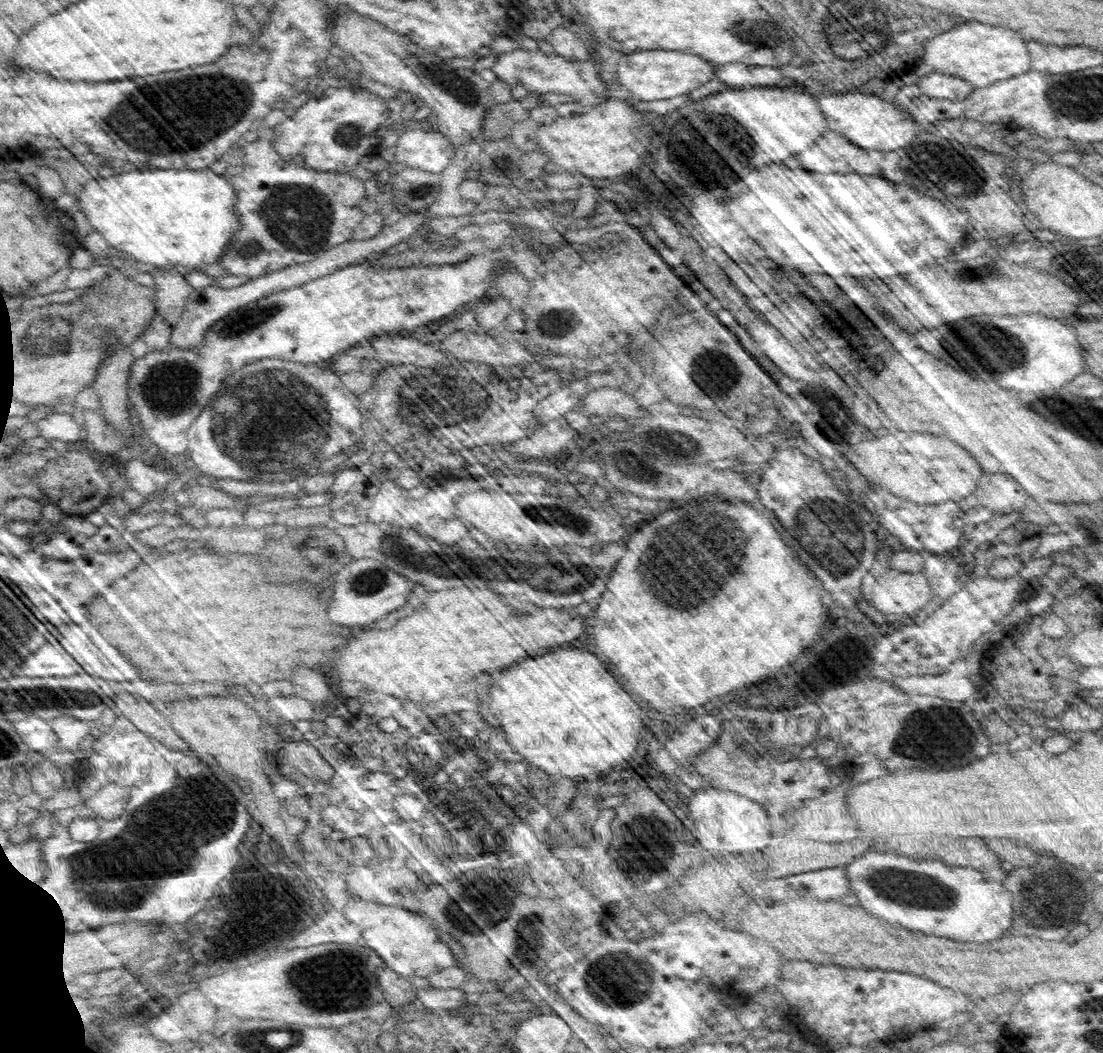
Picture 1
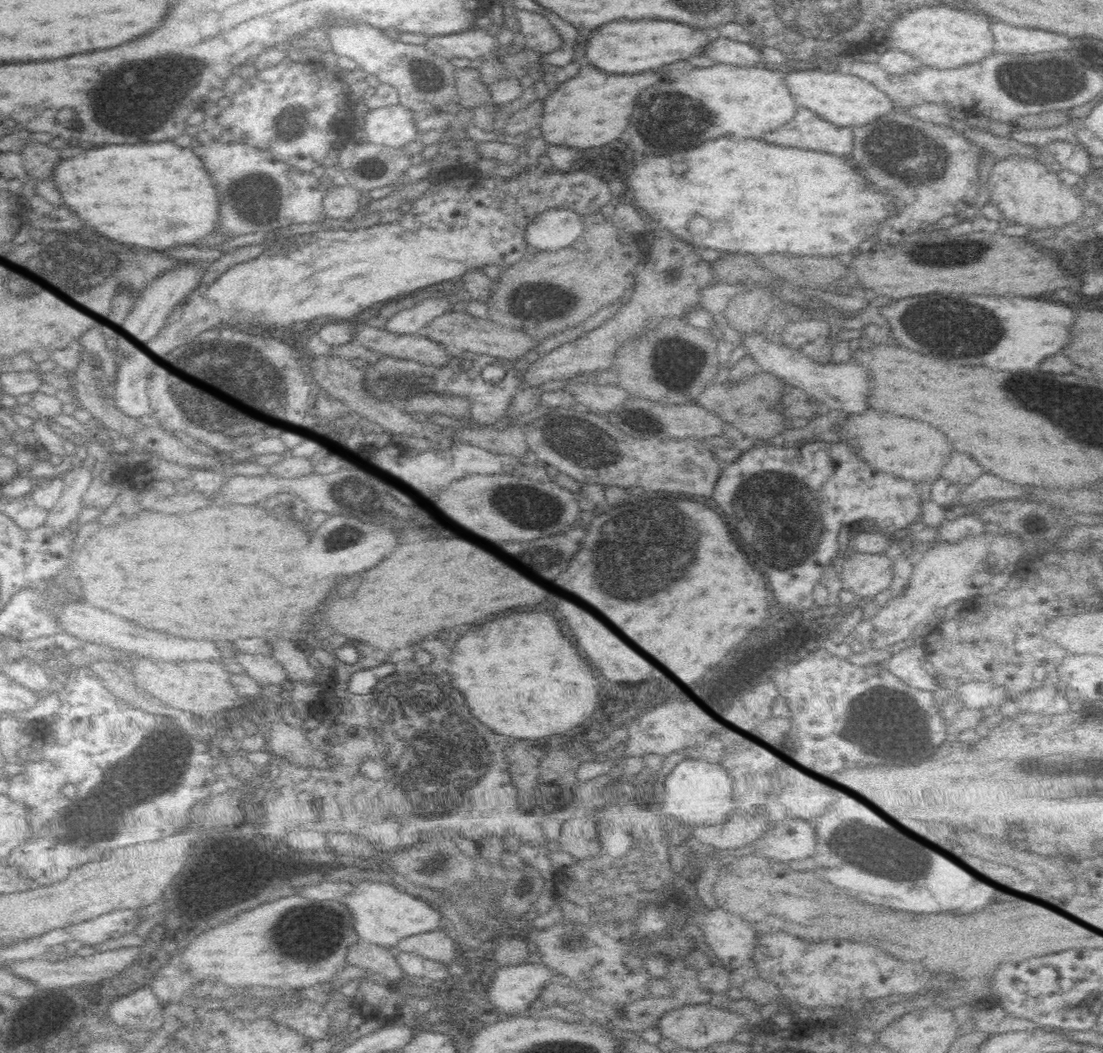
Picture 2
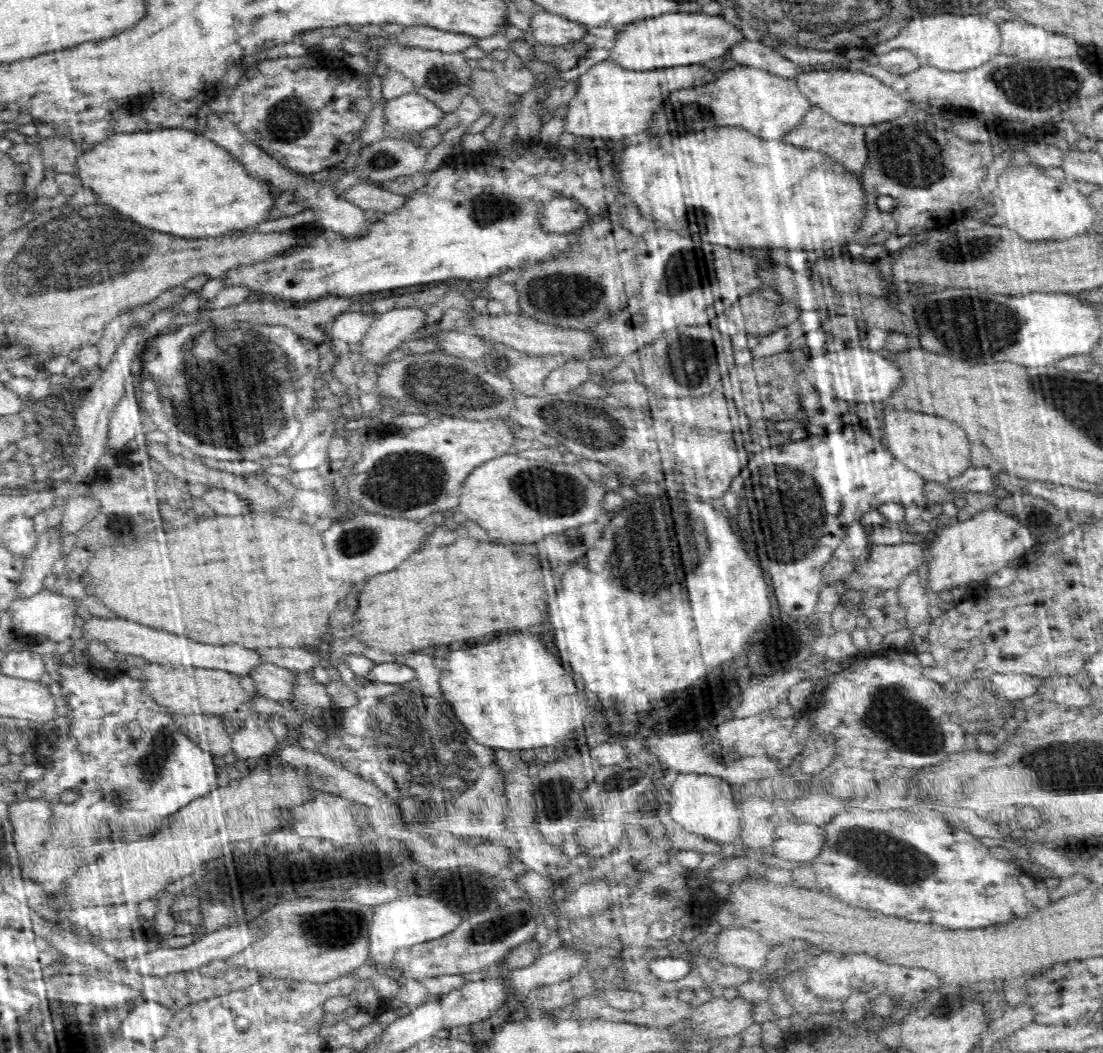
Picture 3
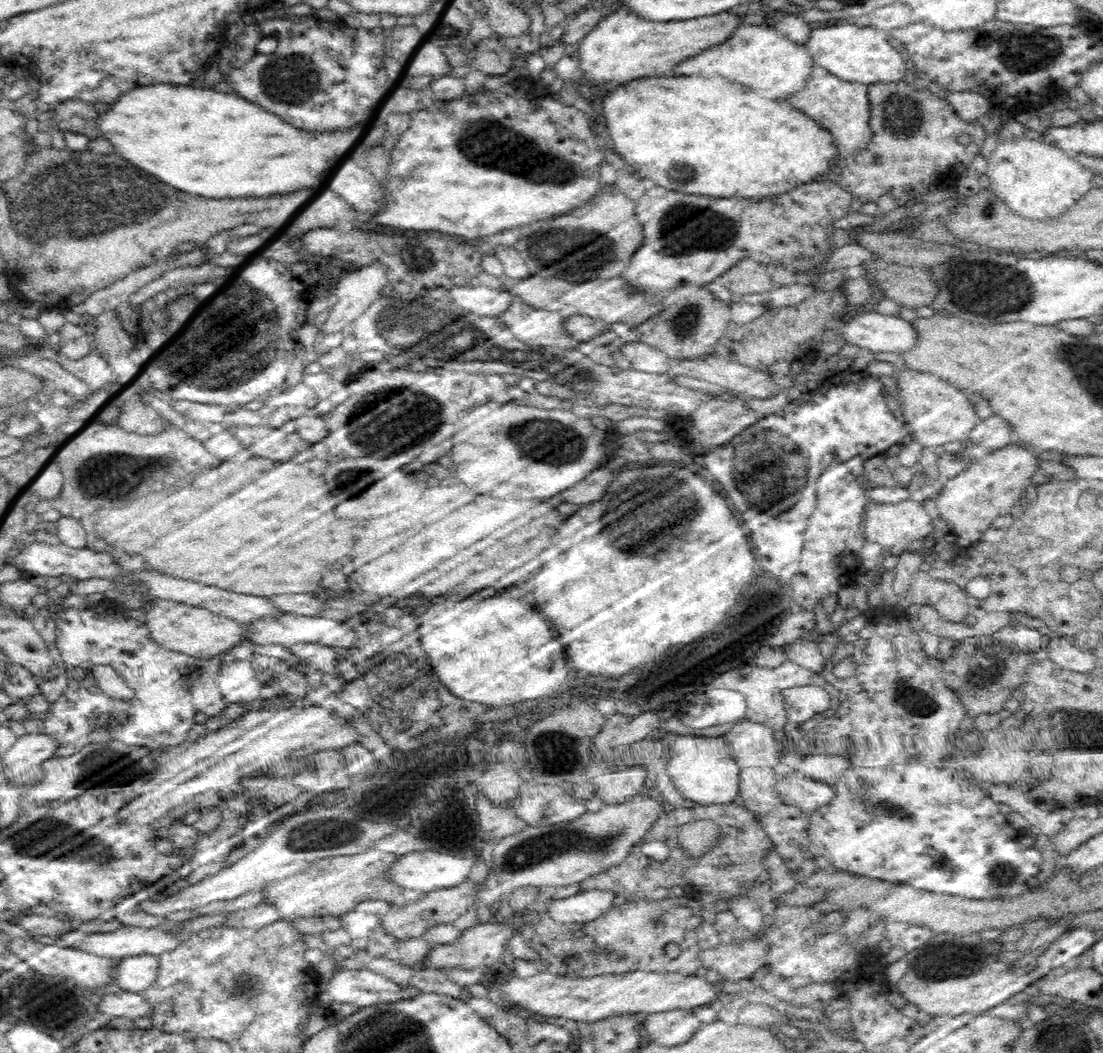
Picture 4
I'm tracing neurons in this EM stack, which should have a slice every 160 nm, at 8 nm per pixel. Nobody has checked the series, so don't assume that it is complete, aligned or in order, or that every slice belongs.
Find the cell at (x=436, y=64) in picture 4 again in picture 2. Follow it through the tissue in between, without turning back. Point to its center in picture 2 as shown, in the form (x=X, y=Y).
(x=395, y=126)

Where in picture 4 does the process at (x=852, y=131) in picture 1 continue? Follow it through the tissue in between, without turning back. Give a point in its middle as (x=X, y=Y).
(x=856, y=53)

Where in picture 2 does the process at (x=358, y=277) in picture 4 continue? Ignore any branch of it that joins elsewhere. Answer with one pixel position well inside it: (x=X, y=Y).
(x=413, y=321)

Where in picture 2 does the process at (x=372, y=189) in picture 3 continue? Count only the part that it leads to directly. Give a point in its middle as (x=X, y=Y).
(x=338, y=203)

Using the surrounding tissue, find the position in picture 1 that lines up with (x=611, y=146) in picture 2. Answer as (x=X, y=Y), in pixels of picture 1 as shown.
(x=656, y=171)

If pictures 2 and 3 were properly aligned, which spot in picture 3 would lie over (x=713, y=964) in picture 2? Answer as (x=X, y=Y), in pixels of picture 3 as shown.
(x=710, y=969)

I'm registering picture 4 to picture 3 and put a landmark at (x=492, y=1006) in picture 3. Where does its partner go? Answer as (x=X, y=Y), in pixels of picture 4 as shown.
(x=475, y=959)

